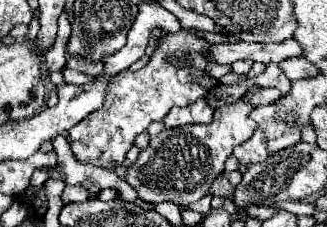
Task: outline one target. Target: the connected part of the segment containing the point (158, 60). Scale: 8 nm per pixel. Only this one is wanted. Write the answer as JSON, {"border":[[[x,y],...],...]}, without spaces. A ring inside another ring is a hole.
{"border":[[[182,28],[174,34],[160,38],[148,64],[136,72],[124,70],[110,78],[106,88],[106,98],[102,108],[88,114],[76,126],[70,128],[70,138],[74,142],[72,152],[78,160],[90,162],[94,166],[108,166],[110,162],[122,162],[126,152],[132,148],[132,140],[148,130],[150,124],[162,122],[164,116],[174,106],[190,106],[210,92],[198,84],[198,78],[206,78],[206,68],[212,64],[208,60],[210,44],[194,28]]]}

